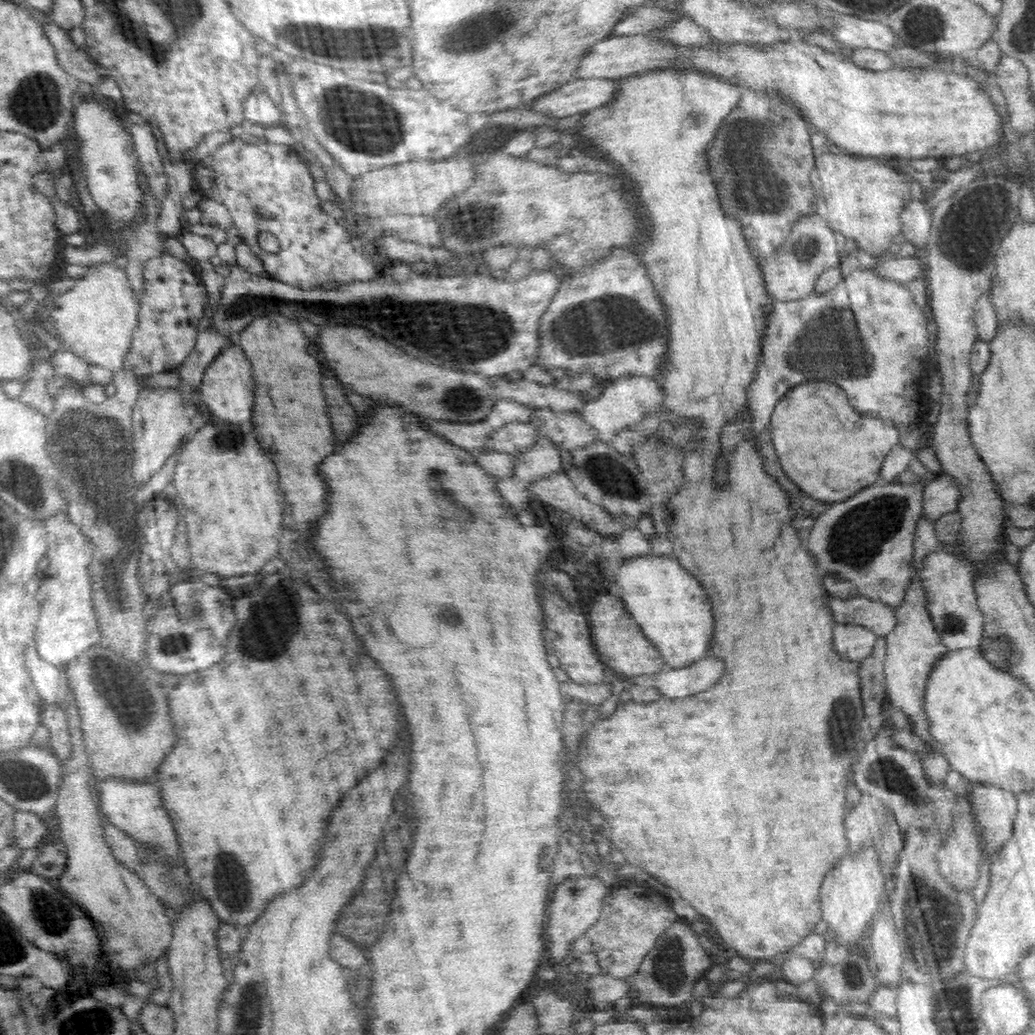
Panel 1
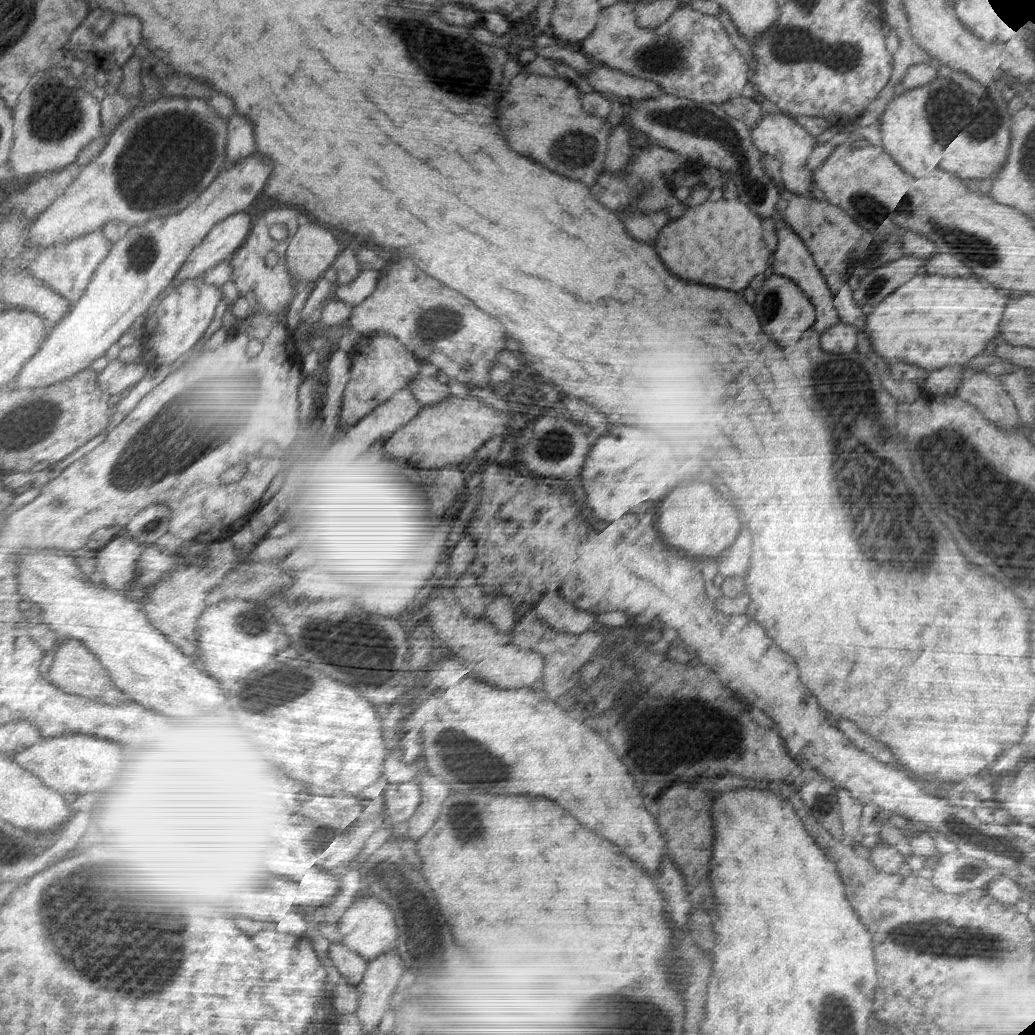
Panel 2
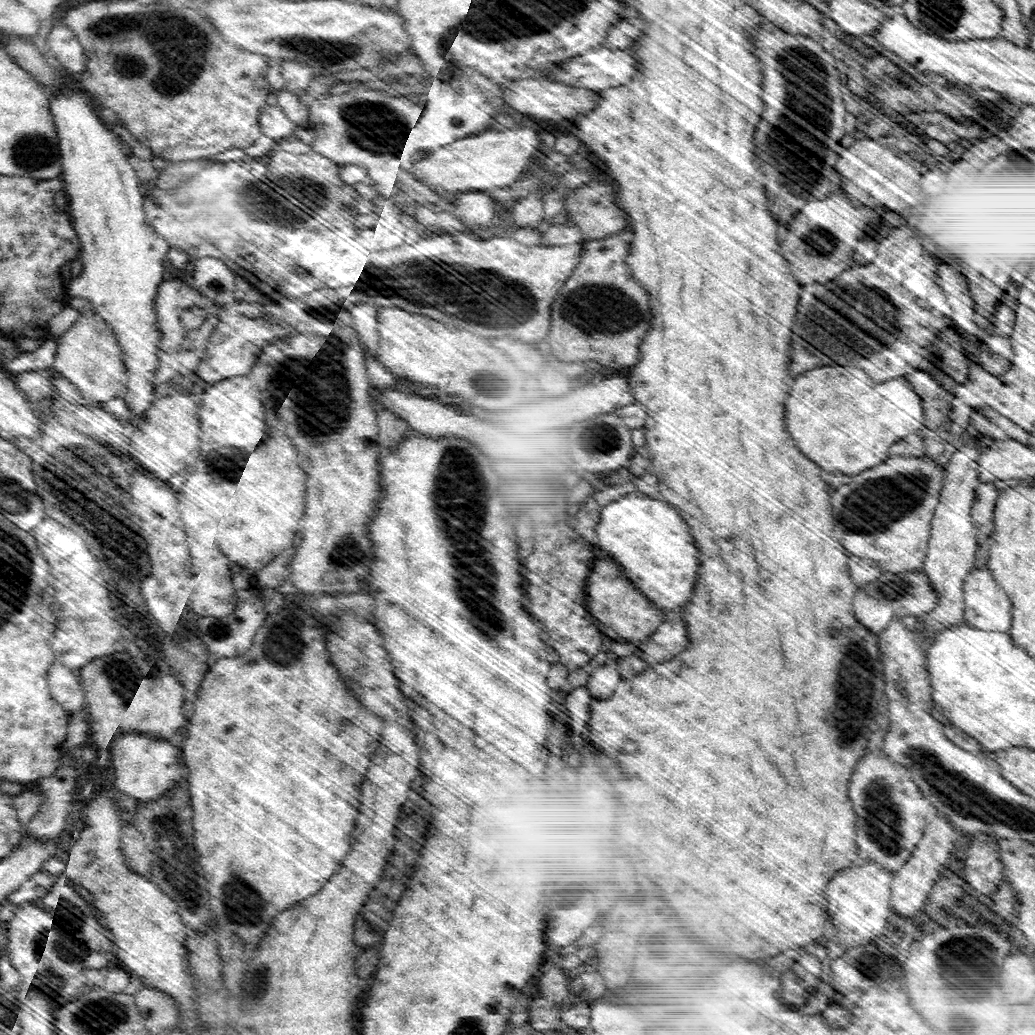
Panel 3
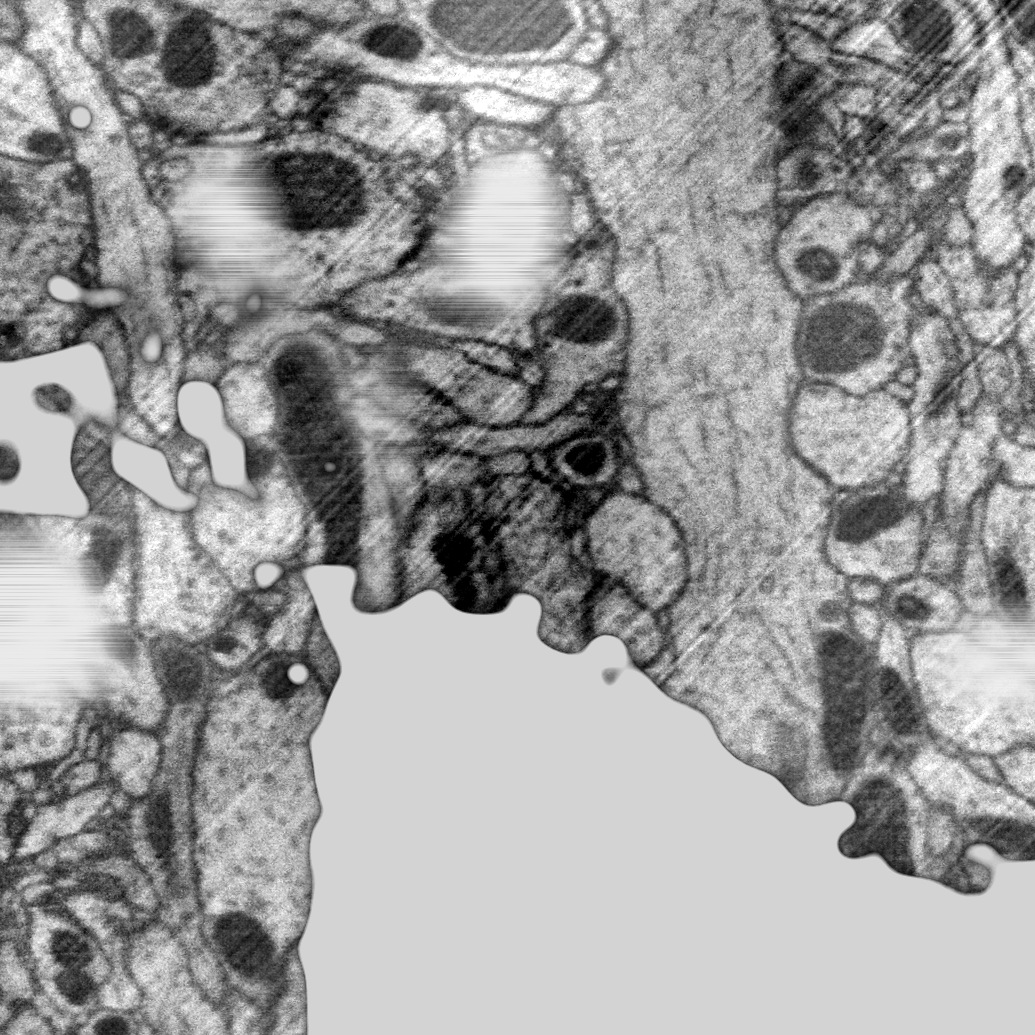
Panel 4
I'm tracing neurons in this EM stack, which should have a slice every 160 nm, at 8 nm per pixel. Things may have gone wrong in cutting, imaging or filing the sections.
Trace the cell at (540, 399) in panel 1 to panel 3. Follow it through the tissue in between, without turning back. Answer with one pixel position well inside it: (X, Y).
(531, 361)

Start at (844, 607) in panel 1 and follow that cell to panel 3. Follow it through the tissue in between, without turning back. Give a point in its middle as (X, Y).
(911, 595)

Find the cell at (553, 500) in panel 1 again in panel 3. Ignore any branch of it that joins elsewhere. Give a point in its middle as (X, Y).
(426, 417)

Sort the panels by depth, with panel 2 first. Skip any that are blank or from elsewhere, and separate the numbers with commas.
2, 4, 3, 1

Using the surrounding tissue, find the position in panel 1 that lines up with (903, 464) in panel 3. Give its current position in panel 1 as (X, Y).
(880, 490)

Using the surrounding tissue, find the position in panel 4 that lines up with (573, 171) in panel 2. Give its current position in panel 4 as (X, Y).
(807, 280)

